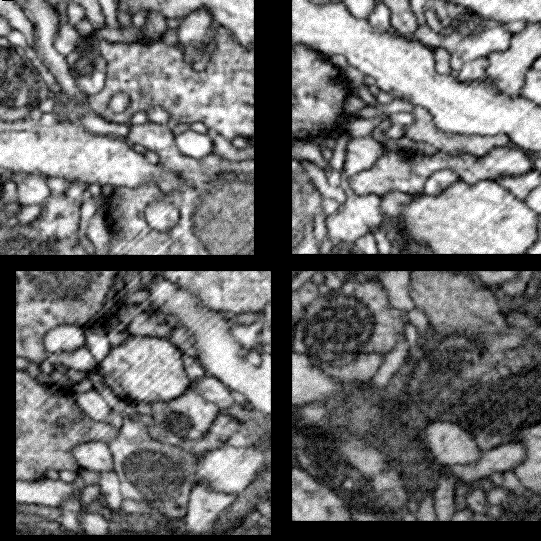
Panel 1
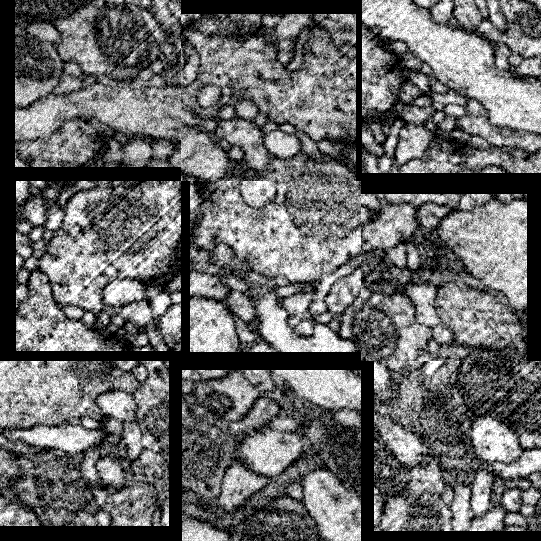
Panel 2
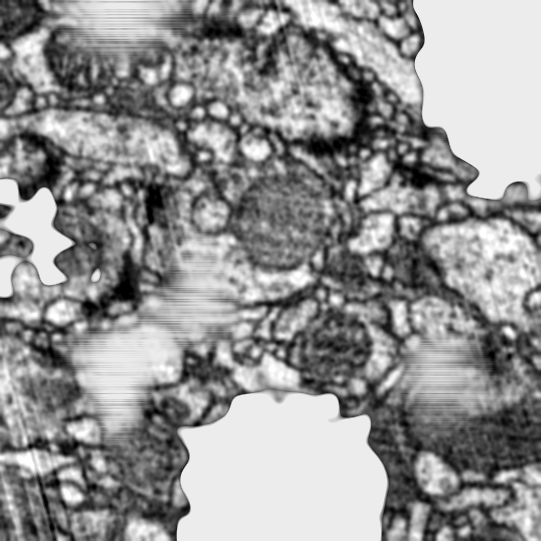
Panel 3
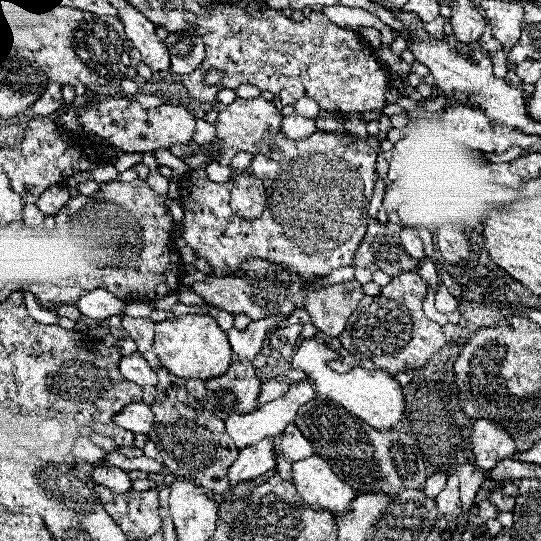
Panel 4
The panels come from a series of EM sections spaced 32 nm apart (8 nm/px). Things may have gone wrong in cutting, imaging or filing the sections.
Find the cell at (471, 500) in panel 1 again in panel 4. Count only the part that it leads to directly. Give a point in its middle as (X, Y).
(486, 511)

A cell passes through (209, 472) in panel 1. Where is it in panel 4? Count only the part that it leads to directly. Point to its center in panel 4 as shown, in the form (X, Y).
(295, 448)

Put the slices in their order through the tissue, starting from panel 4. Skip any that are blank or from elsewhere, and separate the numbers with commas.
4, 3, 2, 1

